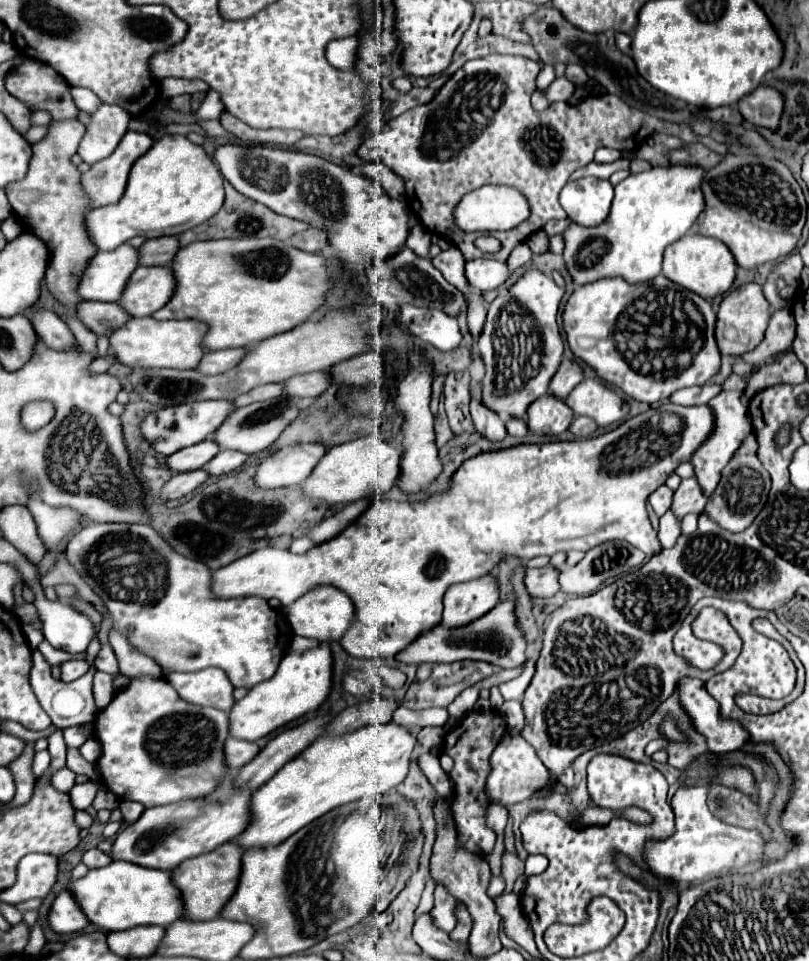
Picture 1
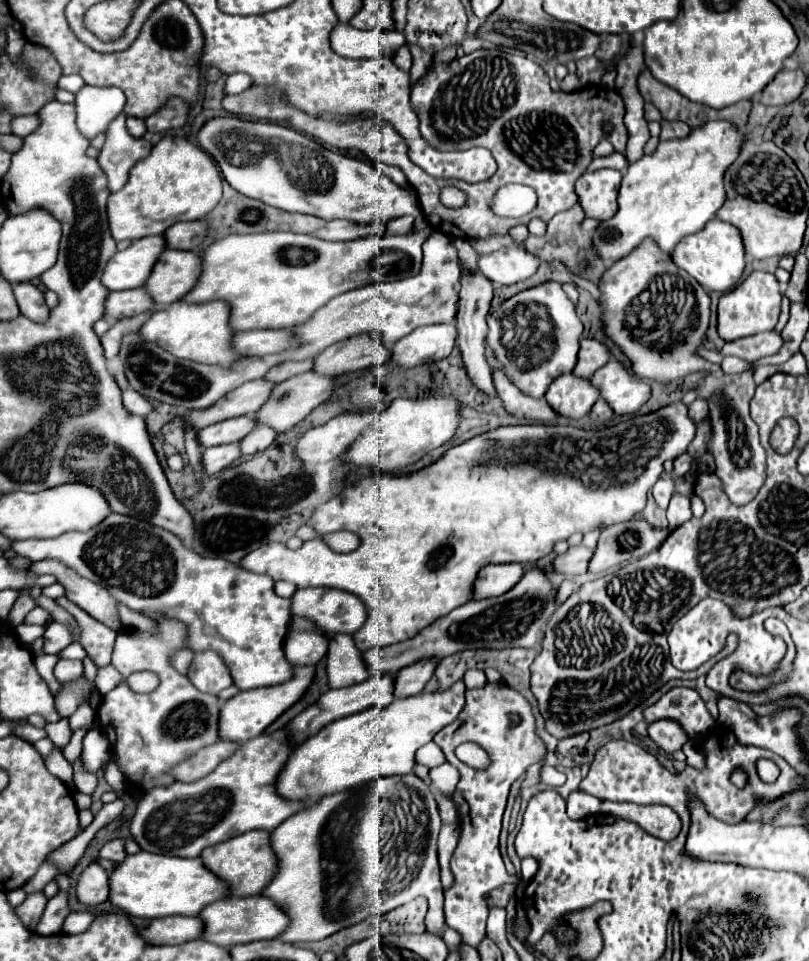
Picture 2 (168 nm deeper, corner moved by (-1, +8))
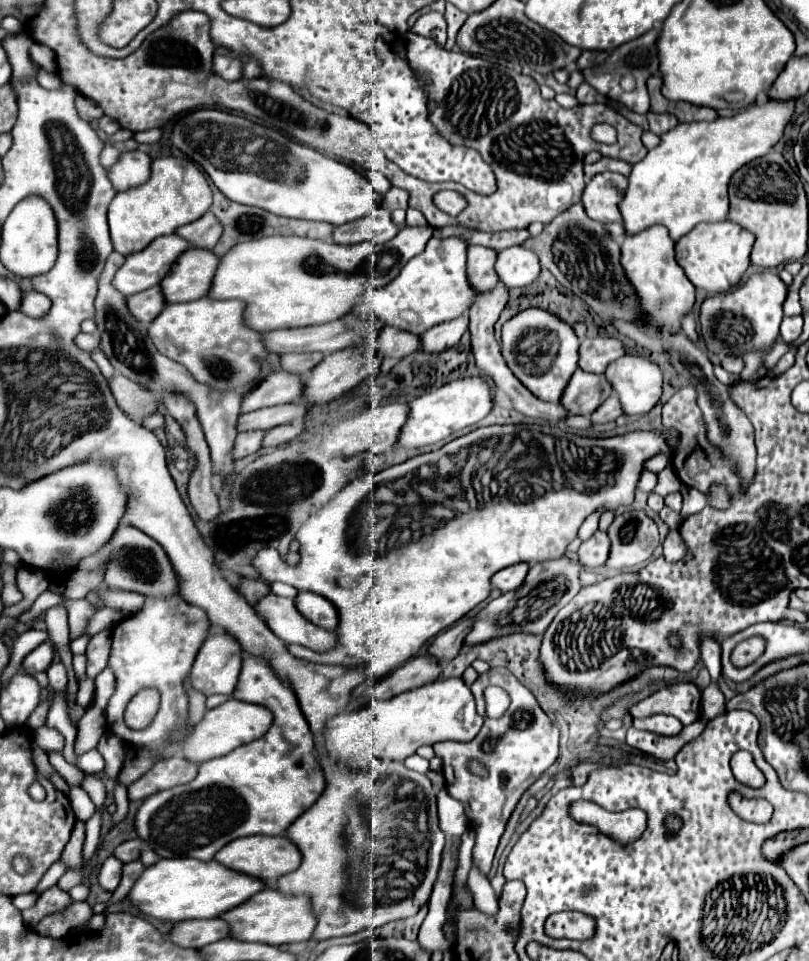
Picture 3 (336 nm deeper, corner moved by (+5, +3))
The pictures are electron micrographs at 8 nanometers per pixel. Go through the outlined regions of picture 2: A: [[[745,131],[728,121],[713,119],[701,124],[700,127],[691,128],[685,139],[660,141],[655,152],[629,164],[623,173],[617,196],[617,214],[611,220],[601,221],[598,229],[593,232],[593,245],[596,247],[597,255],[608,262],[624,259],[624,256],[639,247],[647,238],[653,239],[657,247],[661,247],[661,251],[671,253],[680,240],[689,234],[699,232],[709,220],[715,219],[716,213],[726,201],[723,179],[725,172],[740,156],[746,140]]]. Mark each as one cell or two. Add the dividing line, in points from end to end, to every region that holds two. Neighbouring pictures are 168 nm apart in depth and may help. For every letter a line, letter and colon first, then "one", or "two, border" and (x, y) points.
A: one

